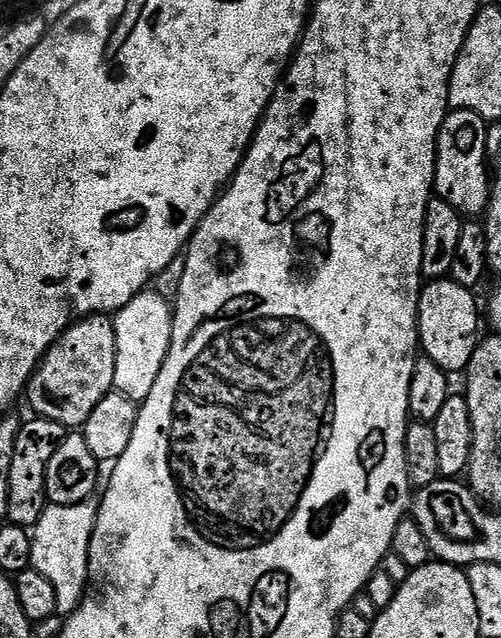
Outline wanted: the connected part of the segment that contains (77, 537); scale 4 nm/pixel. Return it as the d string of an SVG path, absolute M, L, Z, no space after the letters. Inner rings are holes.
M84 501L71 505L58 503L46 506L31 528L31 567L51 583L57 602L56 614L68 617L85 593L89 577L89 537L93 531L95 507Z

